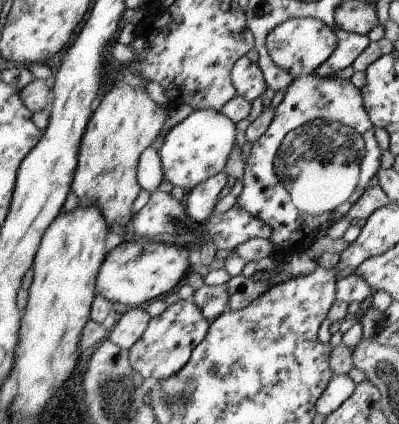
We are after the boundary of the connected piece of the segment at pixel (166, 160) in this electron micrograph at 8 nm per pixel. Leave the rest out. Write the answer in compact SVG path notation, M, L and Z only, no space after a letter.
M200 109L175 125L163 139L159 150L164 178L173 186L193 189L211 176L225 170L236 145L236 125L216 109Z

